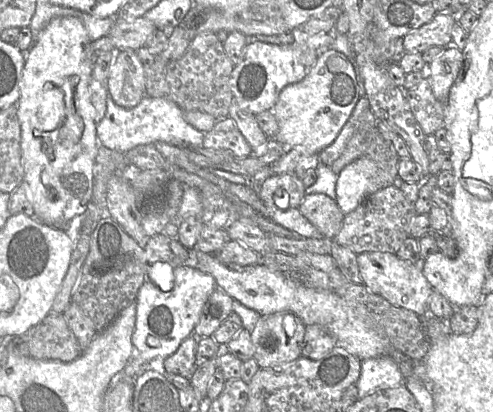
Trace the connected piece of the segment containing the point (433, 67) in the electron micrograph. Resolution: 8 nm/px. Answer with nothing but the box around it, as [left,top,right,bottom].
[427,44,463,104]

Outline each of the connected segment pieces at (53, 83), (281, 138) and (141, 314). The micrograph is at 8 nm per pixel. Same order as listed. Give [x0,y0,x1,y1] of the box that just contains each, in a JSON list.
[[17,16,100,225],[268,48,360,153],[132,265,217,361]]

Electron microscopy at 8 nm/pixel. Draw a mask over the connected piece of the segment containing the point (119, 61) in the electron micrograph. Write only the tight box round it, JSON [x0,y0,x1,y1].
[106,50,146,108]

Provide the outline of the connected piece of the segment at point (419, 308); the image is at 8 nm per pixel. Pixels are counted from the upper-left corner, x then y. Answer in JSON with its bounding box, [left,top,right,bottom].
[357,252,434,316]

